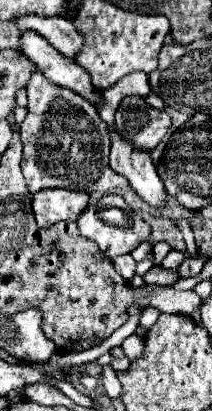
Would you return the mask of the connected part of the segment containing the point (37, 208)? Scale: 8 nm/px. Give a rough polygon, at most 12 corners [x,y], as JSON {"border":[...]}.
{"border":[[43,190],[33,196],[41,228],[77,220],[89,194]]}

